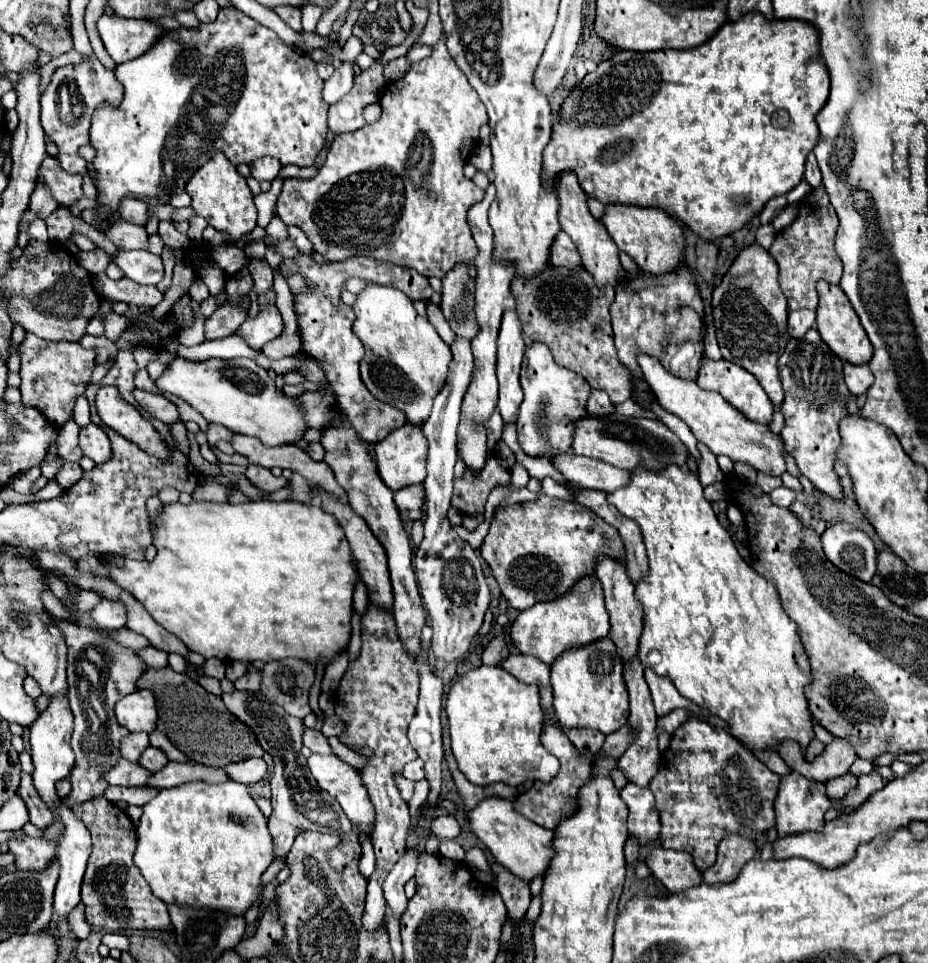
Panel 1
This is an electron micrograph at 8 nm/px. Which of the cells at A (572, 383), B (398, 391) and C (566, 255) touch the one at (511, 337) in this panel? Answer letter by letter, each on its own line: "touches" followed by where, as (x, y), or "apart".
A: touches (520, 385)
B: apart
C: apart

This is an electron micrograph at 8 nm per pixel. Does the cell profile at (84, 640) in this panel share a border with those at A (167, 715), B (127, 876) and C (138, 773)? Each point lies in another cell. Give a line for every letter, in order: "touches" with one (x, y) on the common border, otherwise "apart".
A: touches (139, 677)
B: touches (89, 799)
C: touches (107, 771)

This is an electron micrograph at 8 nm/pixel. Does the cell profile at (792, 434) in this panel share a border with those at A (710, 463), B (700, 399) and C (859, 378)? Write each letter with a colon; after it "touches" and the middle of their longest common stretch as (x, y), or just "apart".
A: apart
B: touches (784, 443)
C: touches (844, 380)

